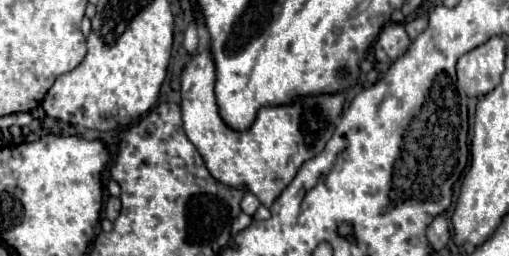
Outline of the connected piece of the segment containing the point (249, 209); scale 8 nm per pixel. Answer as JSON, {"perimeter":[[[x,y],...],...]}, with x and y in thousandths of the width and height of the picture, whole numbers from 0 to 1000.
{"perimeter":[[[487,746],[487,754],[479,762],[479,777],[475,777],[475,824],[487,832],[487,840],[499,840],[507,809],[511,809],[511,785],[503,777],[503,762],[495,762],[495,754]]]}

